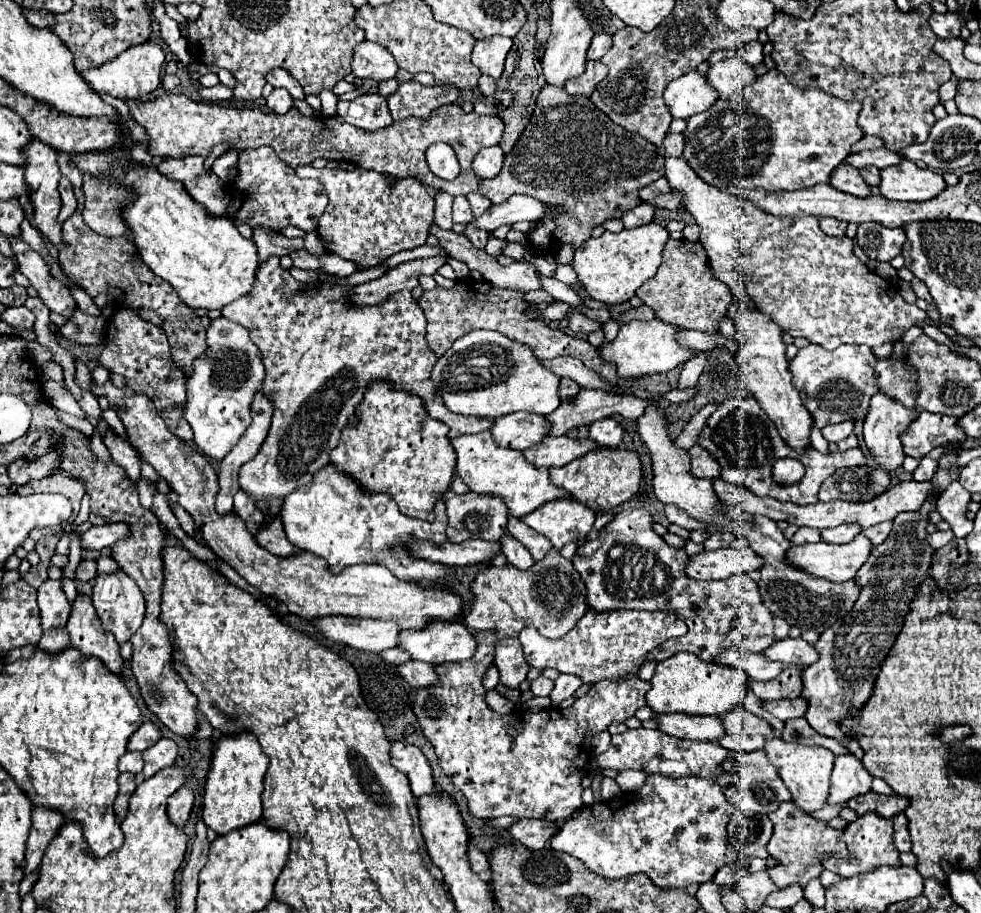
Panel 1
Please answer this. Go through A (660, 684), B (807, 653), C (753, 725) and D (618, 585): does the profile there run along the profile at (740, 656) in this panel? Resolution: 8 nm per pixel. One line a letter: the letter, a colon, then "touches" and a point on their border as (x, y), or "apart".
A: touches (736, 666)
B: touches (773, 660)
C: apart
D: touches (738, 648)

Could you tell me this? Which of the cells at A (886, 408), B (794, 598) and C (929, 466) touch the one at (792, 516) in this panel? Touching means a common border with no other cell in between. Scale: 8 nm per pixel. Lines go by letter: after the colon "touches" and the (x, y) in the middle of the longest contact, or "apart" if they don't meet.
A: touches (876, 495)
B: touches (765, 516)
C: touches (920, 481)

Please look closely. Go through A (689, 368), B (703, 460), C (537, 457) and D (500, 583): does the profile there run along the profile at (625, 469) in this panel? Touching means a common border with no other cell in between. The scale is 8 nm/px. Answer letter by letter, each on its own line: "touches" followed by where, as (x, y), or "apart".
A: apart
B: apart
C: touches (572, 459)
D: apart

